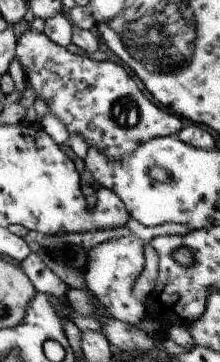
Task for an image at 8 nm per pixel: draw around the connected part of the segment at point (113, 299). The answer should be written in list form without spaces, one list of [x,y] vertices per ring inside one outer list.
[[[135,236],[113,238],[87,251],[87,261],[82,269],[86,291],[100,304],[105,315],[126,324],[138,324],[145,317],[145,307],[133,294],[137,278],[144,268],[144,245]]]

